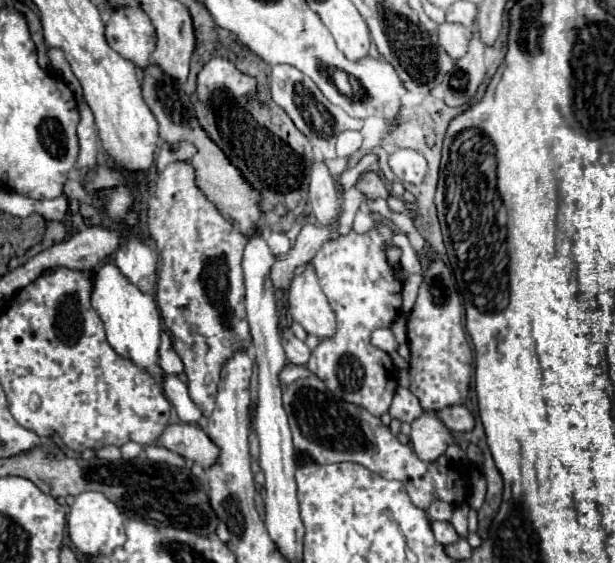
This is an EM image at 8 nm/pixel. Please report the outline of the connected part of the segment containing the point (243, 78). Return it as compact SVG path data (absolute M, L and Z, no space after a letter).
M212 57L198 73L196 95L200 103L208 103L212 91L226 89L234 97L256 97L256 79L242 73L230 59Z

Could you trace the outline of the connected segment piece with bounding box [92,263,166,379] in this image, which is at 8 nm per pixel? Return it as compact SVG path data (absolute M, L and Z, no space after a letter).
M104 263L102 267L92 271L92 307L104 321L108 343L116 353L146 369L154 379L166 377L158 365L158 347L162 331L160 315L150 295L142 293L136 285L132 285L116 265Z

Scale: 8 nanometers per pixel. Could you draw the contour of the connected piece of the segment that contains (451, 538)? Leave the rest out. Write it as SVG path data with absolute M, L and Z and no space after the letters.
M430 521L430 527L432 527L432 533L434 533L436 541L442 543L442 545L450 545L450 543L456 543L458 541L458 533L454 531L454 527L450 523Z

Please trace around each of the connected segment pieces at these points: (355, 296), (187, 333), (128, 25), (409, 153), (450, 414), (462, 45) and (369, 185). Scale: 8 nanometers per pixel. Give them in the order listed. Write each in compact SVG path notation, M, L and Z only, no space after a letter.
M376 221L374 229L362 235L350 231L348 235L340 235L324 243L310 261L316 269L324 295L336 313L336 335L318 343L308 361L308 369L318 375L336 397L356 403L376 417L388 413L398 389L398 371L390 355L370 343L374 329L390 327L402 313L404 283L396 277L386 255L386 245L394 245L392 235L394 231L388 223Z
M170 163L156 181L156 193L148 203L148 229L160 253L160 273L156 301L164 319L166 331L172 337L172 349L180 355L186 367L188 393L198 405L204 417L210 417L216 403L216 385L220 381L220 369L236 351L246 351L252 343L252 335L244 311L244 279L240 269L242 247L246 237L232 227L216 207L200 193L194 183L194 169L188 163Z
M124 5L112 11L106 23L106 41L124 59L144 69L156 47L156 31L140 7Z
M398 149L396 153L392 153L390 167L396 173L396 177L412 185L420 185L428 171L426 159L418 151L412 151L412 149Z
M452 405L452 407L442 409L440 417L442 417L442 421L446 423L446 427L450 431L464 433L464 431L472 431L474 429L474 415L462 405Z
M444 23L438 27L440 45L452 59L460 59L468 51L468 39L472 37L470 29L458 23Z
M374 171L364 173L362 181L358 183L358 189L360 189L366 197L382 197L382 199L386 199L386 197L390 195L384 179L382 179L378 173L374 173Z

